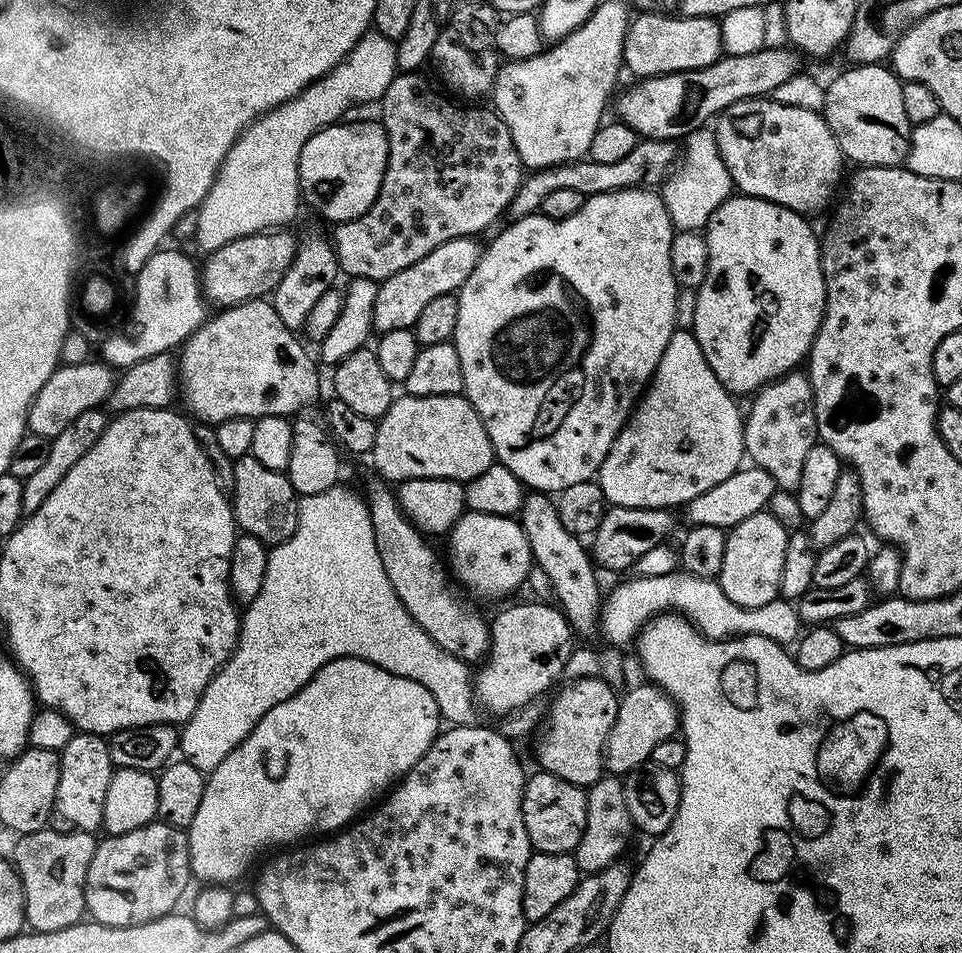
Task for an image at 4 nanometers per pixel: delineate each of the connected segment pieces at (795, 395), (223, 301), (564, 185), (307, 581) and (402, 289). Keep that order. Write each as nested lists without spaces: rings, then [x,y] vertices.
[[[804,370],[787,372],[785,376],[780,376],[777,380],[771,380],[765,384],[759,392],[751,397],[751,400],[752,405],[746,408],[744,416],[744,451],[747,459],[755,467],[766,470],[766,474],[770,474],[770,478],[774,478],[777,489],[796,492],[802,482],[802,465],[806,462],[806,454],[810,454],[810,450],[818,442],[814,394],[812,384],[808,380],[808,373]]]
[[[269,230],[255,232],[249,236],[243,236],[237,240],[226,242],[226,246],[211,249],[203,257],[202,267],[199,269],[200,290],[204,293],[204,299],[209,305],[220,304],[221,309],[232,308],[235,304],[241,304],[247,300],[258,300],[267,297],[282,282],[286,270],[296,253],[297,237],[292,237],[288,230]]]
[[[641,139],[619,162],[594,162],[590,159],[574,160],[570,164],[559,164],[553,168],[538,168],[529,171],[521,179],[520,188],[514,194],[506,216],[509,221],[521,220],[527,216],[539,213],[542,198],[550,194],[550,190],[578,190],[585,198],[594,194],[606,194],[614,190],[639,188],[645,184],[656,186],[672,172],[678,160],[677,145],[671,140]]]
[[[337,486],[322,494],[299,497],[300,513],[298,514],[298,522],[300,525],[296,527],[290,539],[275,545],[269,551],[266,578],[262,578],[262,590],[258,590],[258,598],[254,598],[254,602],[243,609],[240,635],[236,637],[236,649],[232,652],[230,659],[213,674],[212,681],[206,686],[206,690],[194,710],[194,714],[191,718],[184,721],[178,732],[179,755],[183,759],[188,760],[190,766],[194,766],[198,771],[211,774],[245,740],[250,734],[250,730],[254,730],[256,723],[270,709],[278,706],[278,702],[286,702],[286,698],[290,698],[295,692],[302,690],[302,686],[306,686],[306,682],[310,682],[314,678],[314,674],[318,670],[322,670],[322,666],[326,666],[331,660],[345,660],[347,656],[365,660],[382,670],[386,670],[390,674],[401,676],[402,678],[410,678],[414,682],[426,686],[426,690],[430,690],[430,694],[434,694],[434,702],[438,702],[438,710],[441,717],[449,725],[471,724],[477,719],[475,716],[476,712],[478,713],[478,705],[474,699],[474,680],[470,675],[469,665],[454,654],[448,653],[442,646],[438,646],[438,643],[434,642],[430,635],[426,634],[426,630],[422,630],[422,626],[407,613],[407,610],[396,596],[395,590],[392,589],[388,581],[386,570],[383,569],[382,560],[375,545],[371,514],[368,512],[365,501],[356,492],[357,497],[352,492],[343,492],[342,489],[343,487]]]
[[[470,236],[454,238],[450,242],[438,246],[438,250],[430,250],[430,254],[426,254],[426,258],[418,258],[418,262],[414,262],[414,266],[406,266],[406,270],[398,270],[398,274],[390,274],[390,278],[379,281],[378,302],[374,302],[373,329],[377,333],[402,330],[403,328],[415,329],[418,314],[422,314],[422,310],[426,310],[426,305],[434,302],[434,298],[442,298],[442,294],[459,293],[466,278],[470,278],[474,266],[478,266],[480,261],[482,248],[476,243],[477,241]]]

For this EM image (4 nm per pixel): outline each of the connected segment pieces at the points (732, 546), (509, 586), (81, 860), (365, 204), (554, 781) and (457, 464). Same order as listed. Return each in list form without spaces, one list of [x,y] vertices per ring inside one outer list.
[[[766,510],[746,518],[746,522],[738,522],[738,526],[728,532],[726,558],[722,558],[718,581],[731,602],[742,607],[756,608],[780,596],[789,533],[789,529],[784,528],[778,518]]]
[[[465,511],[451,532],[447,533],[447,540],[452,572],[457,576],[455,579],[459,587],[473,597],[500,600],[510,595],[519,584],[521,586],[527,581],[528,572],[534,565],[530,542],[523,532],[523,526],[519,519],[510,516]]]
[[[49,826],[40,832],[26,832],[17,839],[10,857],[10,863],[16,869],[24,891],[24,919],[33,933],[66,930],[85,919],[84,883],[90,870],[90,862],[96,853],[97,837],[90,832],[64,830],[55,832]]]
[[[356,120],[353,124],[337,122],[329,128],[316,132],[302,146],[300,155],[300,198],[305,205],[309,204],[324,220],[332,220],[333,225],[344,224],[348,220],[358,218],[374,206],[378,194],[382,190],[382,178],[386,174],[388,161],[388,135],[383,123],[376,120]]]
[[[536,770],[533,776],[531,773],[524,782],[522,822],[526,826],[526,834],[532,843],[533,852],[575,853],[582,838],[582,830],[586,830],[587,801],[587,791],[579,788],[577,784],[566,782],[543,770]]]
[[[400,394],[376,425],[371,460],[371,467],[389,482],[414,478],[450,478],[467,482],[478,478],[482,470],[494,463],[494,453],[486,426],[467,396]]]

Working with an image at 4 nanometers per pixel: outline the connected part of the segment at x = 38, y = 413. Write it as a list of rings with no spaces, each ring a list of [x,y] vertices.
[[[87,362],[80,365],[60,364],[46,378],[42,390],[32,400],[28,407],[28,432],[33,432],[39,436],[46,437],[47,440],[53,440],[78,414],[86,414],[86,410],[91,408],[100,408],[112,393],[114,383],[114,372],[109,365],[103,362]]]

